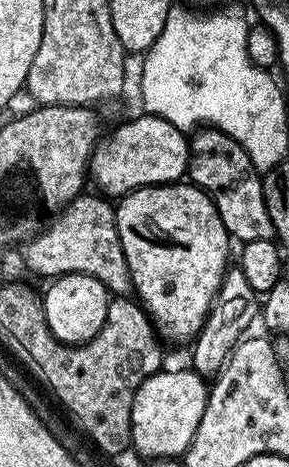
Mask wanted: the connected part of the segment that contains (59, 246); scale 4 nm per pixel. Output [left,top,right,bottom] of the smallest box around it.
[24,191,134,294]

